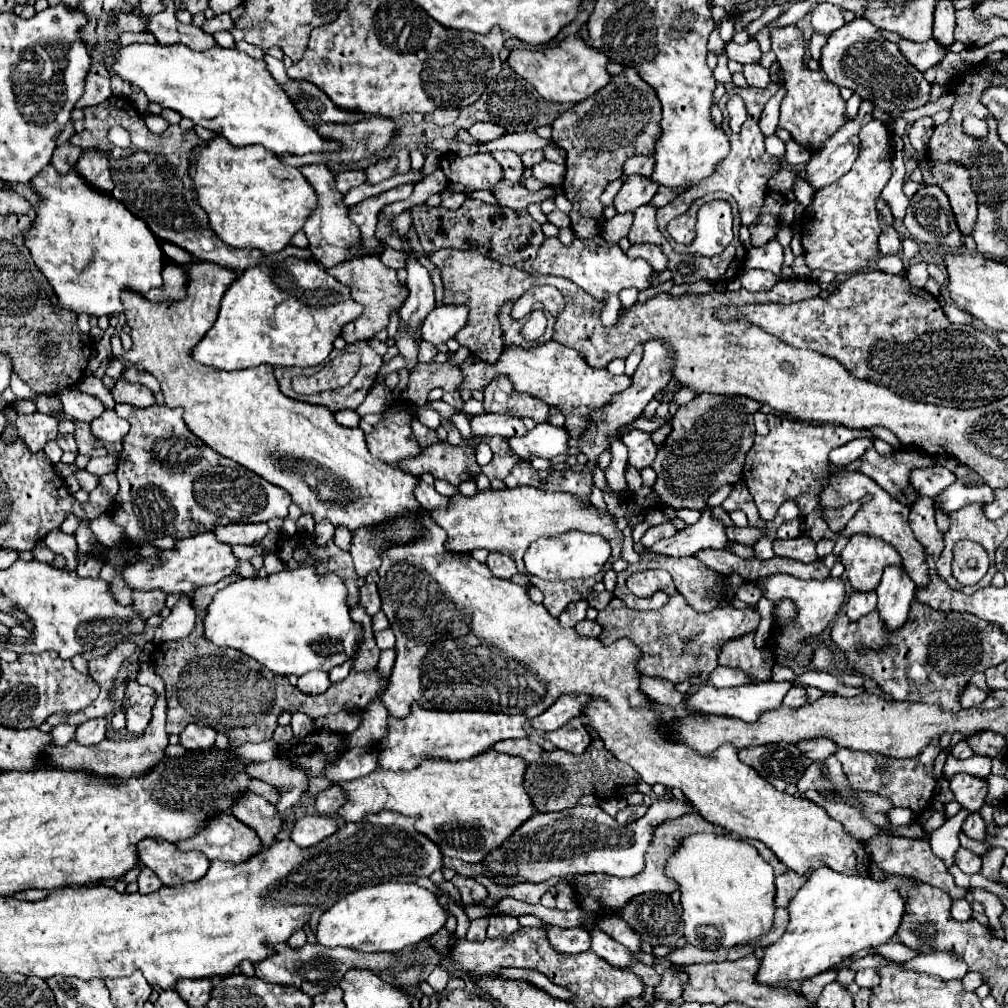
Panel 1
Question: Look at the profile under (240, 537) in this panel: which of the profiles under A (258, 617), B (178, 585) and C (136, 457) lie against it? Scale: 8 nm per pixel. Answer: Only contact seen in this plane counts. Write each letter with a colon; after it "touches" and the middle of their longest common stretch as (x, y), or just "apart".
A: apart
B: touches (220, 539)
C: touches (239, 523)

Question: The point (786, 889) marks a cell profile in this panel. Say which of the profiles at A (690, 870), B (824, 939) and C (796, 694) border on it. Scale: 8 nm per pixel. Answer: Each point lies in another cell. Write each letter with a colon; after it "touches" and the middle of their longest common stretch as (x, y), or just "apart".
A: touches (775, 891)
B: touches (797, 891)
C: apart

